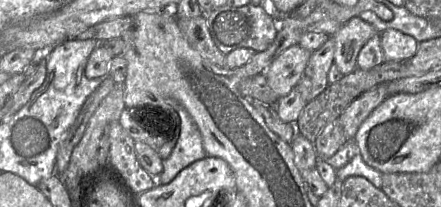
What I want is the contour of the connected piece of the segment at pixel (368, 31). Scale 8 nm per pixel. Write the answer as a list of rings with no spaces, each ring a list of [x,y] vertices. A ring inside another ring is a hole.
[[[359,17],[351,18],[333,35],[334,63],[344,76],[357,68],[360,50],[375,35],[380,35],[380,33]]]

